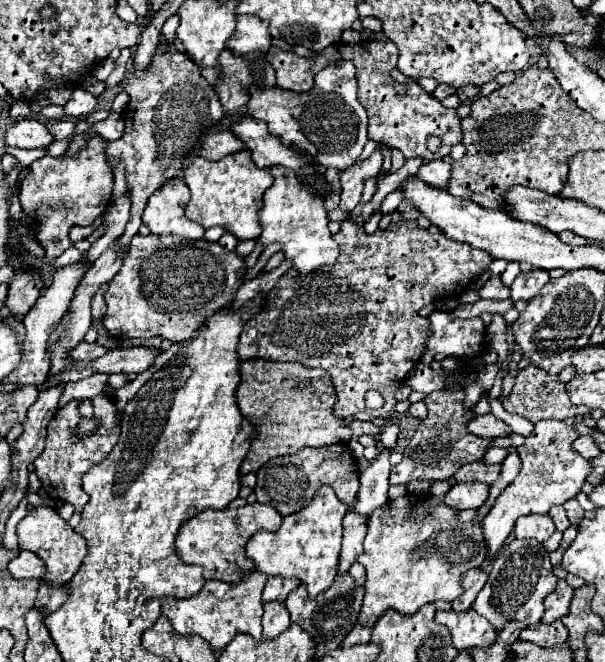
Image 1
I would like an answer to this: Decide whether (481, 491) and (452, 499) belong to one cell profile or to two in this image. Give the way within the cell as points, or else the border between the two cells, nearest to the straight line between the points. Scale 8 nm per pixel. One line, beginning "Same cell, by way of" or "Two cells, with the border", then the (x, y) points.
Same cell, by way of (467, 498)

